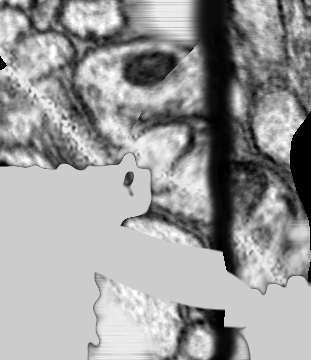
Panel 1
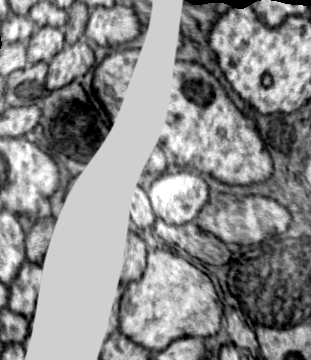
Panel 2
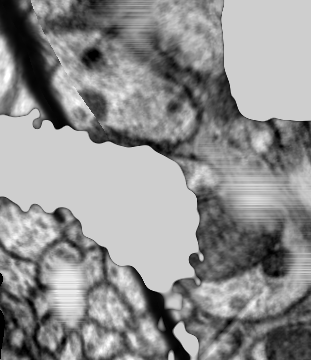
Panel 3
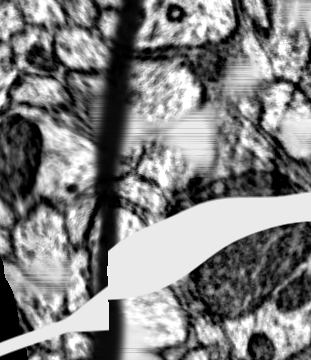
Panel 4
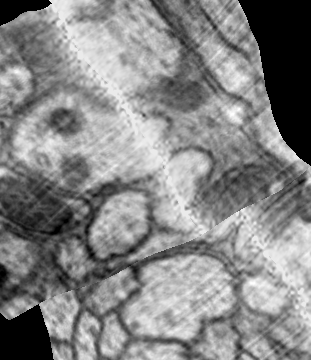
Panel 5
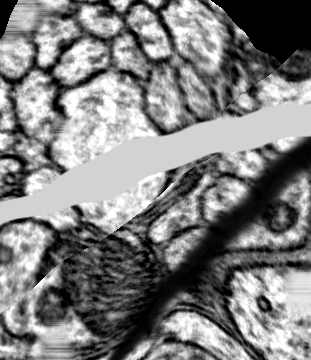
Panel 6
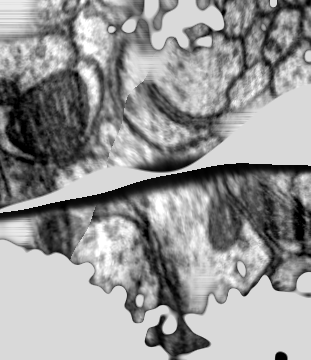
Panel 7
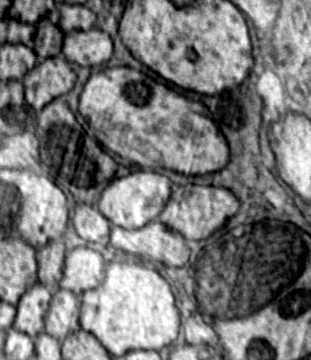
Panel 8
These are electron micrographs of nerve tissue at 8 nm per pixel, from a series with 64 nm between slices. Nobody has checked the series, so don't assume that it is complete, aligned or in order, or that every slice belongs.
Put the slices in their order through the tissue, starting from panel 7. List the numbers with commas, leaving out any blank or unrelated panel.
7, 3, 5, 6, 1, 2, 4, 8

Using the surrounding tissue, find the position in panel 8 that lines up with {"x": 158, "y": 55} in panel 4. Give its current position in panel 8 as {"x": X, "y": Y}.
{"x": 181, "y": 94}

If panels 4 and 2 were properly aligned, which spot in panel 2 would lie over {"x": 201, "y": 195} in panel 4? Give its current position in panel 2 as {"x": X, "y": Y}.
{"x": 271, "y": 247}

